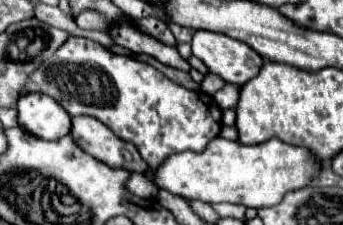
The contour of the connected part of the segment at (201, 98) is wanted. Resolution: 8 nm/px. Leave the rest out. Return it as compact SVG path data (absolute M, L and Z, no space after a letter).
M68 37L66 43L48 61L40 63L26 79L24 93L44 93L52 97L58 105L62 105L72 117L90 115L94 119L100 119L120 139L134 143L150 169L160 167L174 153L200 153L214 137L220 135L222 129L222 109L218 107L218 103L214 103L214 97L202 91L190 91L186 87L180 87L152 65L142 63L130 55L112 53L100 43L84 37Z

